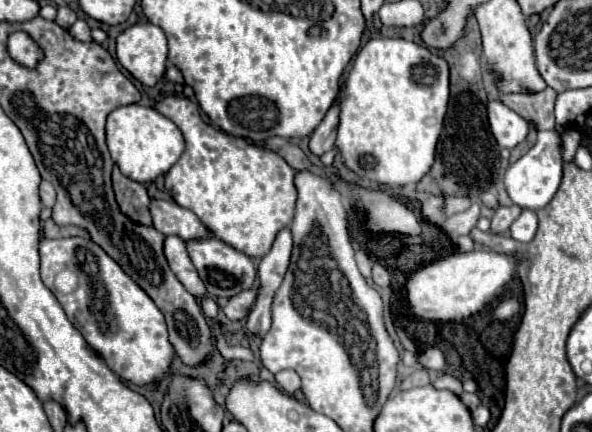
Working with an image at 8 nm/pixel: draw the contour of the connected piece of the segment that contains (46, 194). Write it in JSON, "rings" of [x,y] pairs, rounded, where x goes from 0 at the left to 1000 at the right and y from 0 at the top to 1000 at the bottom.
{"rings":[[[71,417],[71,426],[68,426],[68,468],[71,468],[78,481],[88,481],[91,468],[95,468],[91,431],[88,431],[81,417]]]}

